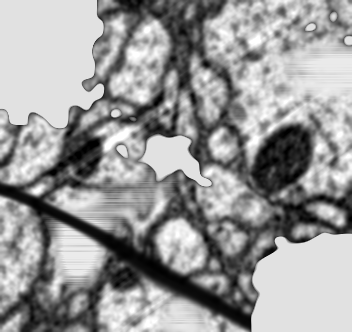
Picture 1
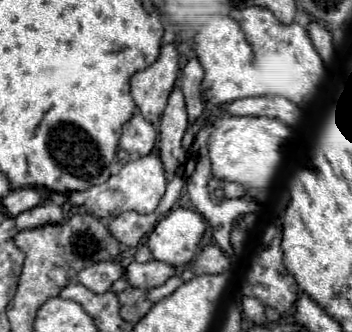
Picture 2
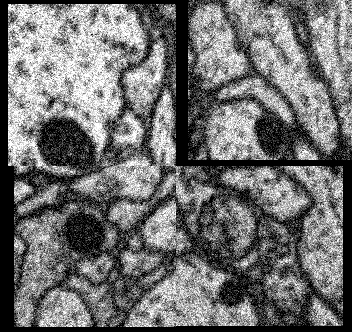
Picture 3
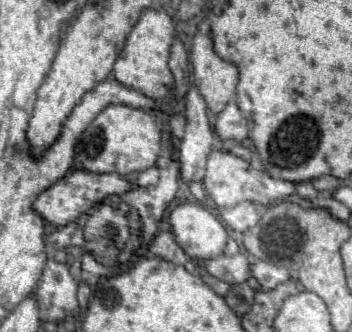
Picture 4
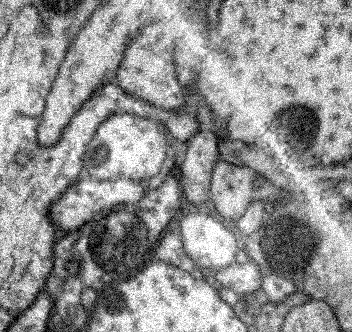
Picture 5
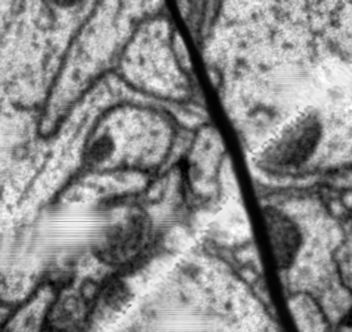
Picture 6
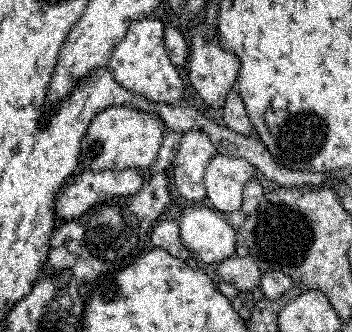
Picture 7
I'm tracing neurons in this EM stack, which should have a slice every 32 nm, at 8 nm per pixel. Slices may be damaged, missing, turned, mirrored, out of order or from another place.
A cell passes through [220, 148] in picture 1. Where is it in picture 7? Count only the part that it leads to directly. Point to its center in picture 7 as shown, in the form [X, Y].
[234, 113]

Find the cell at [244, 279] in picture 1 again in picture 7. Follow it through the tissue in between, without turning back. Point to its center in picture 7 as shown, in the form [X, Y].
[274, 284]

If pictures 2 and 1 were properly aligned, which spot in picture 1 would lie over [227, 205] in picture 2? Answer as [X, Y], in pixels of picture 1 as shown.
[135, 211]

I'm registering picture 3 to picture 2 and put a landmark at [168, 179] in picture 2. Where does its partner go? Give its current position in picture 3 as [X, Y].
[165, 168]

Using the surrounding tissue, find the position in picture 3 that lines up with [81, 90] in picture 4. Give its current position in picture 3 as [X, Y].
[282, 84]

